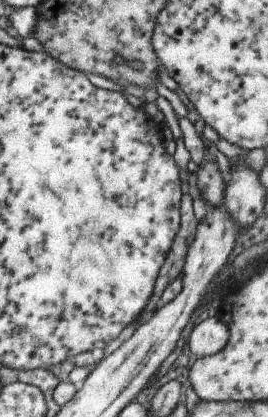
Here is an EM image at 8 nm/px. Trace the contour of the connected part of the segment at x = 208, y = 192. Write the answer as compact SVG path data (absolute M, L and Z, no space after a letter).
M205 158L198 165L197 182L202 198L210 206L219 206L224 202L226 176L212 160Z

